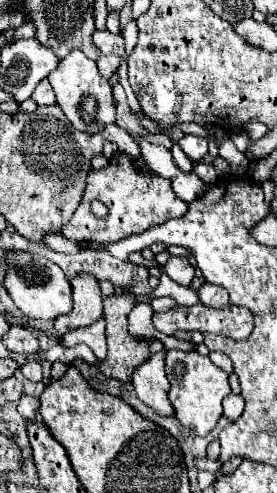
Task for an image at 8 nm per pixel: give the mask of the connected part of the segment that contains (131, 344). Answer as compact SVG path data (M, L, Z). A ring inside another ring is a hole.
M123 287L115 295L103 299L103 317L107 321L107 349L109 349L109 353L107 353L105 361L99 365L99 369L101 369L103 375L119 379L119 381L129 381L131 373L135 371L135 367L139 367L151 355L164 348L160 341L156 340L152 343L137 341L137 339L133 339L129 335L129 331L127 331L127 315L129 315L131 307L135 307L135 303L137 303L137 295L135 295L135 291L131 287Z

